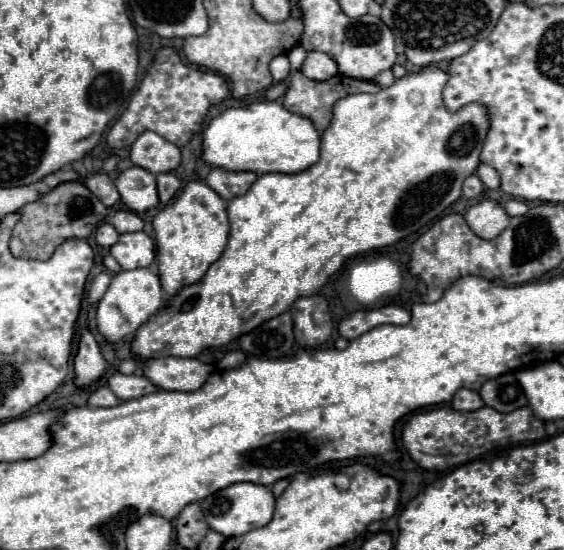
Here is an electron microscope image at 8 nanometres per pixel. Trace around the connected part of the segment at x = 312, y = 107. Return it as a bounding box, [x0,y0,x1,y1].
[284,72,382,132]

